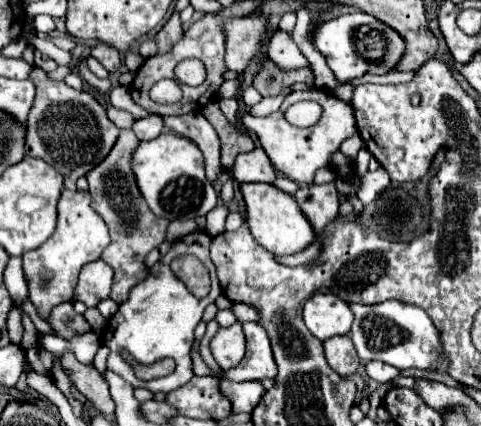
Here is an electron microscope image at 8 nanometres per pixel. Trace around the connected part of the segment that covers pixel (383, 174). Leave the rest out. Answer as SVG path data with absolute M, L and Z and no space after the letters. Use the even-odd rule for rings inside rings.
M377 168L375 172L367 172L361 176L361 186L357 190L357 196L363 204L369 204L375 200L377 194L381 194L389 186L389 174L385 168Z

